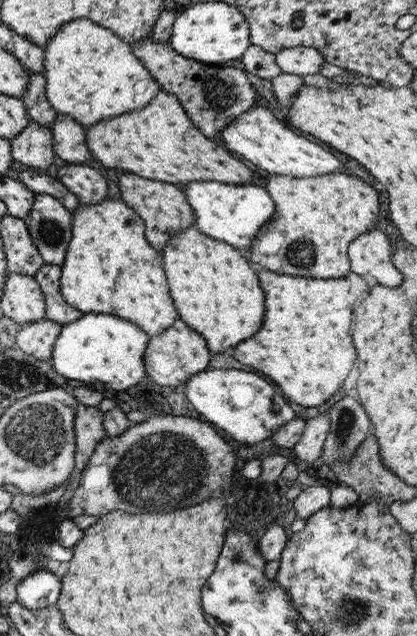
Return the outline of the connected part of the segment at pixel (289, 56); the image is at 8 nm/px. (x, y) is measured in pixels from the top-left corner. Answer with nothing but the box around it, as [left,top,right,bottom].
[275,45,324,77]

